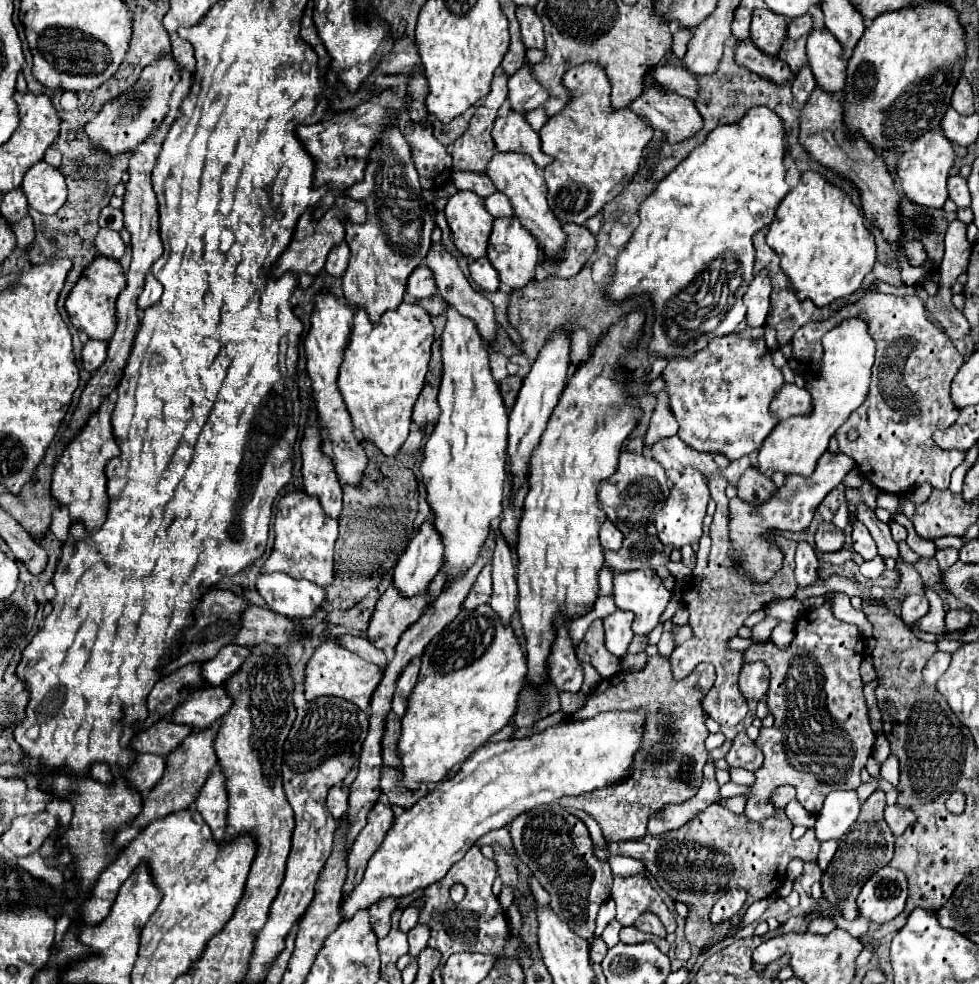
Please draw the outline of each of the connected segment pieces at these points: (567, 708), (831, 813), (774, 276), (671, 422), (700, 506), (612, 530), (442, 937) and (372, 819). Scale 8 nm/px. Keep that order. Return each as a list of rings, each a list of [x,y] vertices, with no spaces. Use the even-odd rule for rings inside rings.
[[[561,692],[561,710],[571,716],[575,714],[583,704],[587,702],[587,696],[577,692],[577,694],[569,694],[569,692]]]
[[[835,790],[825,798],[825,804],[815,820],[815,836],[819,842],[839,840],[859,816],[861,804],[855,790]]]
[[[771,272],[771,314],[769,314],[769,324],[775,326],[777,330],[777,342],[779,346],[787,344],[793,334],[805,326],[811,320],[819,320],[821,310],[813,306],[813,302],[799,302],[795,300],[793,290],[789,288],[787,276],[779,272]]]
[[[661,390],[657,394],[657,404],[655,404],[655,410],[653,410],[647,434],[643,438],[645,448],[651,448],[655,442],[659,442],[663,438],[675,436],[677,428],[679,426],[677,426],[675,418],[671,418],[671,410],[667,410],[667,390]]]
[[[687,466],[681,472],[679,480],[673,482],[663,508],[655,514],[655,526],[659,532],[659,540],[667,546],[673,546],[673,548],[681,548],[685,544],[699,542],[699,538],[703,534],[701,528],[703,528],[703,518],[705,518],[709,500],[711,500],[711,494],[707,488],[707,480],[703,478],[703,474],[699,470]]]
[[[609,520],[603,522],[599,536],[601,536],[601,546],[603,546],[605,550],[613,550],[613,552],[617,552],[617,550],[621,548],[623,534],[621,534]]]
[[[473,846],[459,862],[451,866],[447,876],[433,882],[423,892],[423,906],[419,910],[419,924],[429,926],[431,936],[427,946],[441,952],[441,960],[447,960],[455,952],[489,952],[503,954],[505,938],[509,936],[507,918],[501,914],[501,906],[491,892],[495,880],[495,862],[487,860],[477,846]],[[453,884],[465,886],[465,898],[461,902],[447,900],[447,892]]]
[[[381,798],[371,808],[371,812],[367,816],[367,826],[359,832],[359,836],[355,838],[355,842],[349,850],[349,860],[347,860],[349,872],[347,872],[343,892],[351,892],[351,888],[355,888],[355,884],[361,882],[371,854],[381,846],[387,830],[391,828],[391,824],[395,820],[395,814],[393,814],[391,806],[385,804],[385,802],[387,800]]]

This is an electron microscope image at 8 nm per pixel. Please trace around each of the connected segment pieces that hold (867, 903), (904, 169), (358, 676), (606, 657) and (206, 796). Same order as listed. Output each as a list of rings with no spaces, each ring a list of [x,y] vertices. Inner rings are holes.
[[[885,866],[861,888],[857,908],[863,918],[883,924],[903,912],[907,896],[907,878],[899,870]]]
[[[941,128],[923,134],[909,152],[905,152],[897,162],[897,178],[901,180],[901,188],[907,200],[925,206],[925,208],[943,208],[947,194],[947,178],[953,168],[953,144],[943,136]]]
[[[325,640],[317,646],[317,650],[313,652],[313,656],[307,662],[307,670],[305,670],[305,700],[311,702],[315,698],[321,696],[337,696],[337,698],[345,698],[353,704],[357,704],[361,710],[367,708],[367,704],[371,702],[371,694],[375,690],[375,686],[379,684],[381,678],[381,670],[375,670],[375,666],[371,666],[369,662],[363,662],[363,658],[359,658],[357,654],[349,652],[345,646],[341,646],[335,640]]]
[[[595,620],[587,634],[583,636],[583,640],[579,642],[577,650],[577,658],[585,664],[591,664],[601,678],[611,678],[613,674],[619,672],[619,658],[613,656],[607,648],[605,648],[605,636],[603,636],[603,624],[601,620]]]
[[[215,772],[203,784],[195,806],[203,820],[209,824],[215,842],[225,842],[225,818],[227,818],[227,788],[223,772]]]

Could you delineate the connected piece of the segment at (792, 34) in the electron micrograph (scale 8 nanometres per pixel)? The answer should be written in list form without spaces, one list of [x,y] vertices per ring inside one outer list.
[[[809,14],[799,16],[799,18],[793,18],[787,24],[787,38],[797,40],[801,36],[807,36],[811,32],[811,28],[813,28],[813,22],[811,22],[811,16]]]

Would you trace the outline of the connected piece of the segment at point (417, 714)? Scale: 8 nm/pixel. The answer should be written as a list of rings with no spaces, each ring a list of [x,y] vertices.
[[[483,604],[475,610],[461,610],[459,618],[455,618],[455,622],[451,622],[443,632],[439,632],[431,642],[429,646],[425,648],[423,656],[421,656],[421,672],[419,672],[419,678],[417,678],[417,684],[415,688],[411,690],[409,698],[407,698],[407,710],[405,710],[405,716],[401,720],[401,736],[397,740],[397,752],[399,752],[399,760],[401,760],[401,772],[403,772],[403,780],[399,782],[401,788],[405,790],[419,790],[419,782],[441,782],[457,764],[463,764],[479,746],[483,746],[495,732],[499,732],[517,712],[517,706],[519,706],[519,694],[521,694],[521,688],[527,684],[525,680],[527,676],[527,662],[525,662],[525,656],[521,652],[521,646],[513,634],[513,628],[511,626],[503,626],[503,622],[497,618],[497,614],[493,612],[493,608],[489,604]]]

